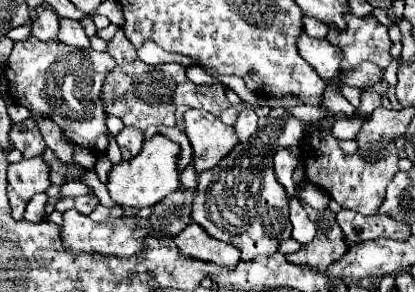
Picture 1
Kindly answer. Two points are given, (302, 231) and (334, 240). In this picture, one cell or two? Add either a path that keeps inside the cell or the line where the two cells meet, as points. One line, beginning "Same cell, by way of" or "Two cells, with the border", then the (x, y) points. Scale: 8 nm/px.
Two cells, with the border (303, 245), (312, 242), (313, 238), (315, 238), (316, 236), (317, 231), (317, 227), (309, 218), (307, 212), (305, 212), (304, 205)

